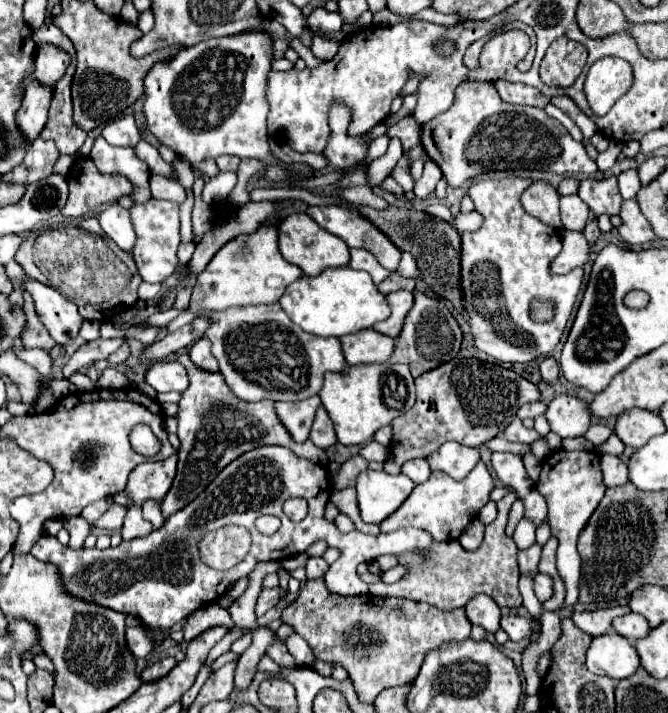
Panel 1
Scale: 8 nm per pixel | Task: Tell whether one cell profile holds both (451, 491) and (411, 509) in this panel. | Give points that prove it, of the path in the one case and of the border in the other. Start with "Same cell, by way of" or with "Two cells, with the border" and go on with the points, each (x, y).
Same cell, by way of (413, 509)

